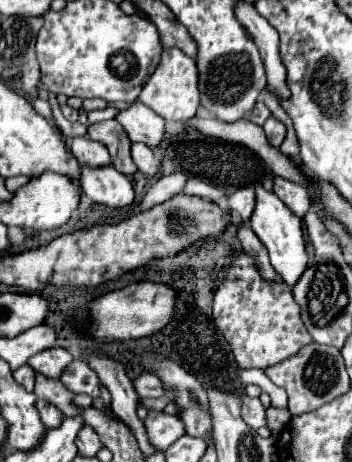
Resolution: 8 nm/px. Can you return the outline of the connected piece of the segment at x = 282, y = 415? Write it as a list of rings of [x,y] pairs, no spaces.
[[[267,407],[267,427],[271,433],[281,433],[285,425],[289,423],[291,413],[289,409],[277,409],[277,407]]]

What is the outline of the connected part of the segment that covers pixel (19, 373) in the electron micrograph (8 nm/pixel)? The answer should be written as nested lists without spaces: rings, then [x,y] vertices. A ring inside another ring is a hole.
[[[23,365],[23,367],[15,369],[15,371],[13,371],[13,377],[15,377],[15,381],[21,383],[27,391],[33,391],[33,387],[35,387],[35,371],[33,371],[29,365]]]

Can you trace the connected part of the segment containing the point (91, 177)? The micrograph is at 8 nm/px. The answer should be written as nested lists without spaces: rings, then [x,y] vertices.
[[[103,167],[99,171],[81,169],[83,193],[99,205],[109,209],[125,209],[135,201],[135,191],[131,181],[121,175],[115,167]]]

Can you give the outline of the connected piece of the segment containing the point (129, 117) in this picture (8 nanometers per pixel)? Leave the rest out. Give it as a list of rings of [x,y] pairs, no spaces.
[[[135,101],[129,109],[123,109],[117,115],[117,121],[123,125],[131,141],[141,141],[151,149],[157,149],[165,135],[165,119],[145,107],[141,101]]]

